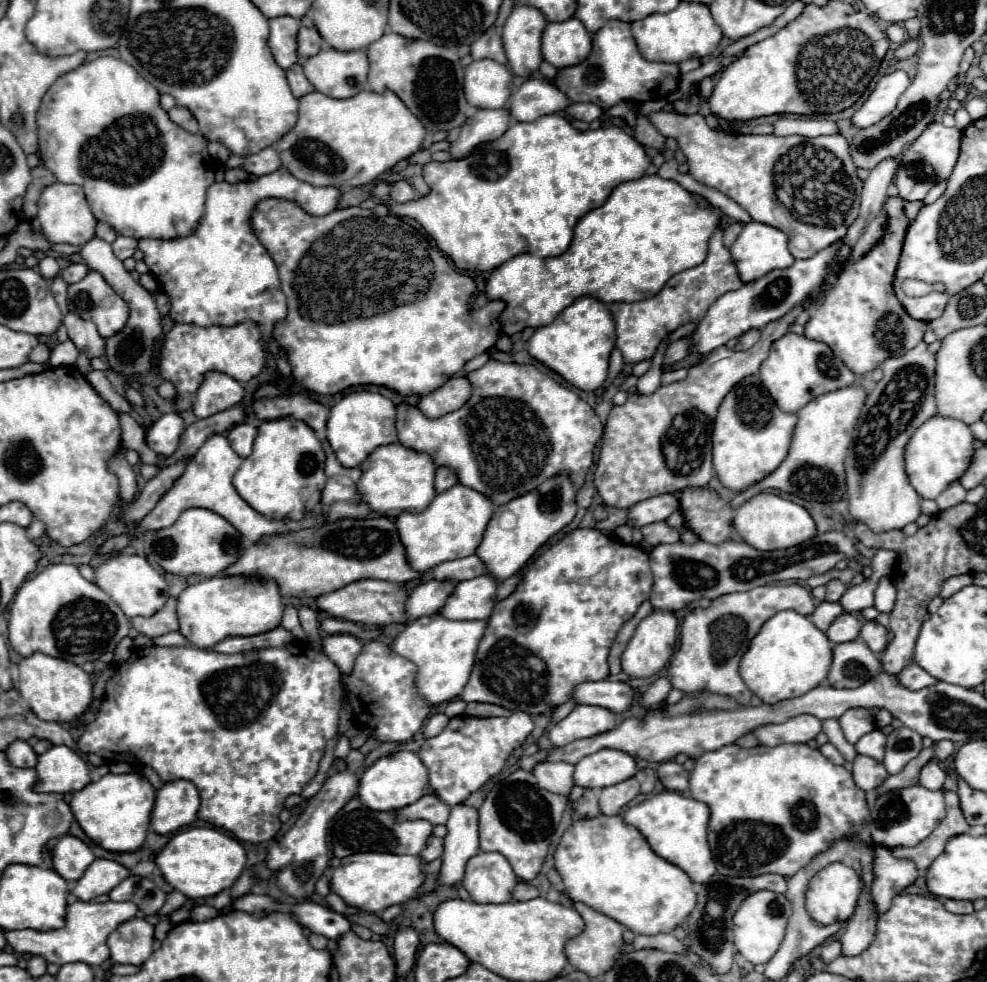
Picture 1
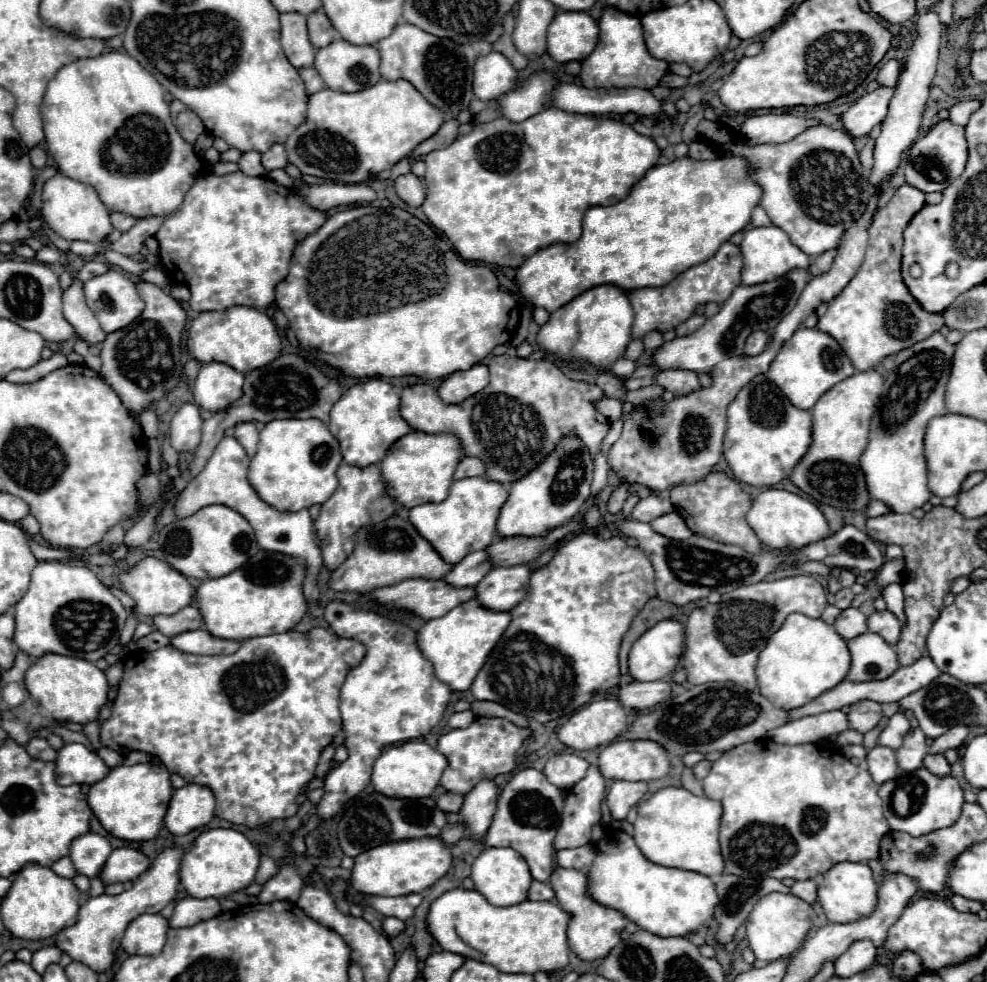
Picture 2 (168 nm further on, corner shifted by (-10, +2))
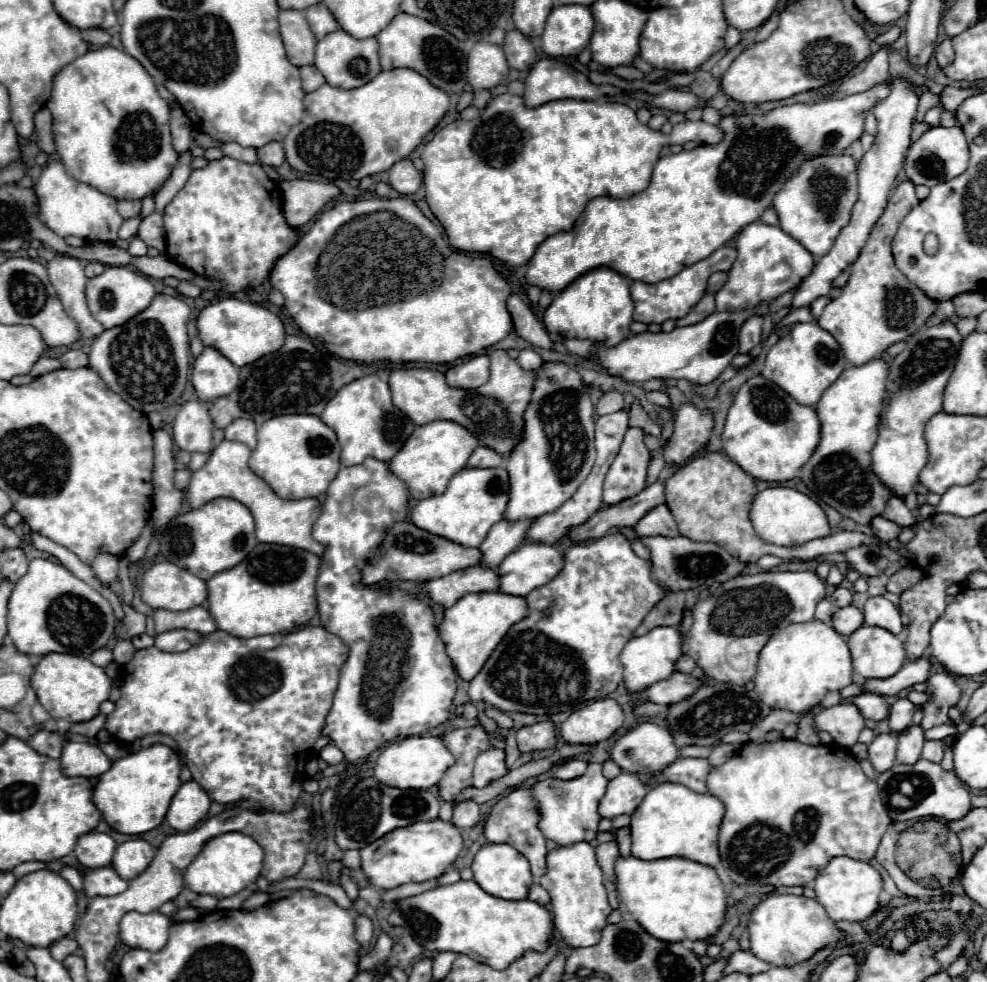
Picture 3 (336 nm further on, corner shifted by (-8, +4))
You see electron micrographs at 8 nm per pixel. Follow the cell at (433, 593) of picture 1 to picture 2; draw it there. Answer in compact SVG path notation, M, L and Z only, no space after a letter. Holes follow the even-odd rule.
M476 550L470 552L464 560L460 560L458 564L454 564L452 572L448 576L444 576L444 580L452 586L476 586L492 568L492 562L488 558L486 550Z

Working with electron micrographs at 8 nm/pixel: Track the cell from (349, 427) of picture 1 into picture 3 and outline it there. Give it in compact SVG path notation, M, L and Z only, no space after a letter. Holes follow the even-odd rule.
M378 374L362 376L344 386L332 398L332 402L328 402L320 418L336 432L338 442L342 446L340 460L344 466L360 464L368 456L388 462L414 430L414 422L402 410L394 408L390 386L386 379L380 378Z

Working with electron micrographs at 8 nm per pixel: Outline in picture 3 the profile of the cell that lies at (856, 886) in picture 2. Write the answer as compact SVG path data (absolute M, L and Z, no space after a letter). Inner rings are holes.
M838 856L832 858L824 870L820 870L818 878L814 880L814 890L816 890L816 900L824 906L830 920L860 922L878 910L882 878L868 862L860 862L848 856Z

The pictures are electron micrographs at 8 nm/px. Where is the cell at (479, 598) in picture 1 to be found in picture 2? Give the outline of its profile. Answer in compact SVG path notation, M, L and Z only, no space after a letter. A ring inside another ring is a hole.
M528 564L492 568L476 586L478 602L496 612L512 610L526 596L532 572Z

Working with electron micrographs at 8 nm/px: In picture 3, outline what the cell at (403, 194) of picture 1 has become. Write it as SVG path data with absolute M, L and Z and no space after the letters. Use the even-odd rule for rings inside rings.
M400 160L390 168L390 184L396 192L408 196L422 186L422 174L412 166L410 160Z

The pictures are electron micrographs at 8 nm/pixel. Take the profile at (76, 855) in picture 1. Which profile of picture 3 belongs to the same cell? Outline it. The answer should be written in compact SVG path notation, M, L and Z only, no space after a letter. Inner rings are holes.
M88 832L78 838L74 848L74 858L78 860L80 866L94 870L110 864L114 848L116 848L116 842L108 834Z

